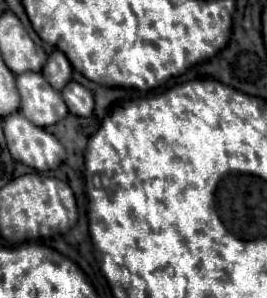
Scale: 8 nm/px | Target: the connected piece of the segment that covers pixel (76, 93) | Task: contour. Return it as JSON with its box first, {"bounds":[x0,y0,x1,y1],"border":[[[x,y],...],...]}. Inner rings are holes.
{"bounds":[61,81,95,117],"border":[[[69,81],[61,93],[63,93],[63,101],[67,101],[69,113],[79,117],[89,117],[93,113],[93,107],[95,107],[93,95],[83,85]]]}

